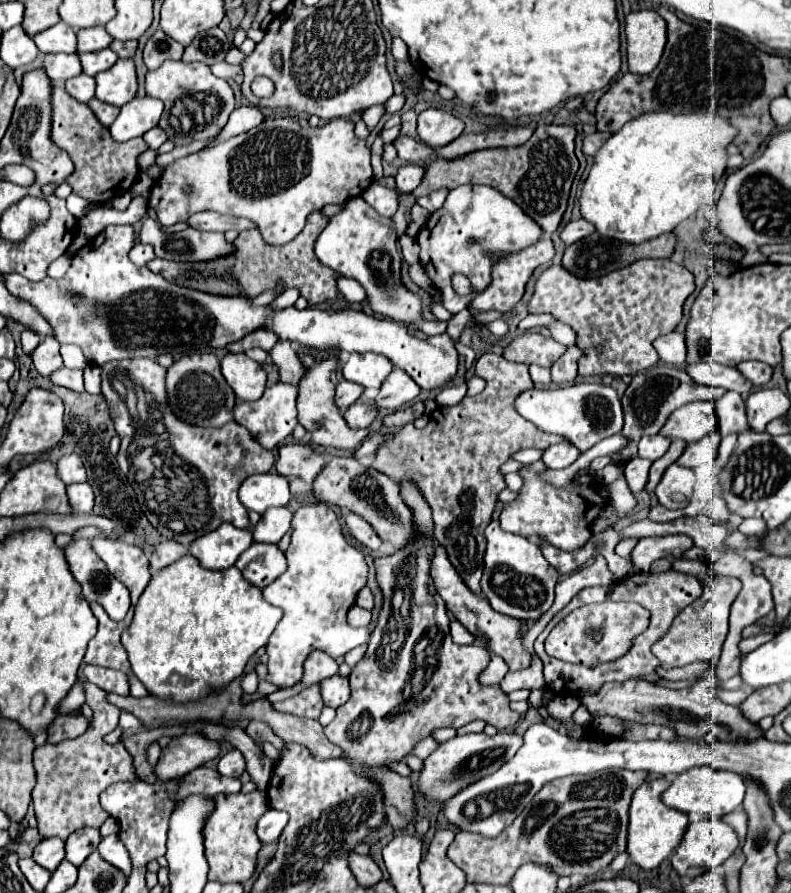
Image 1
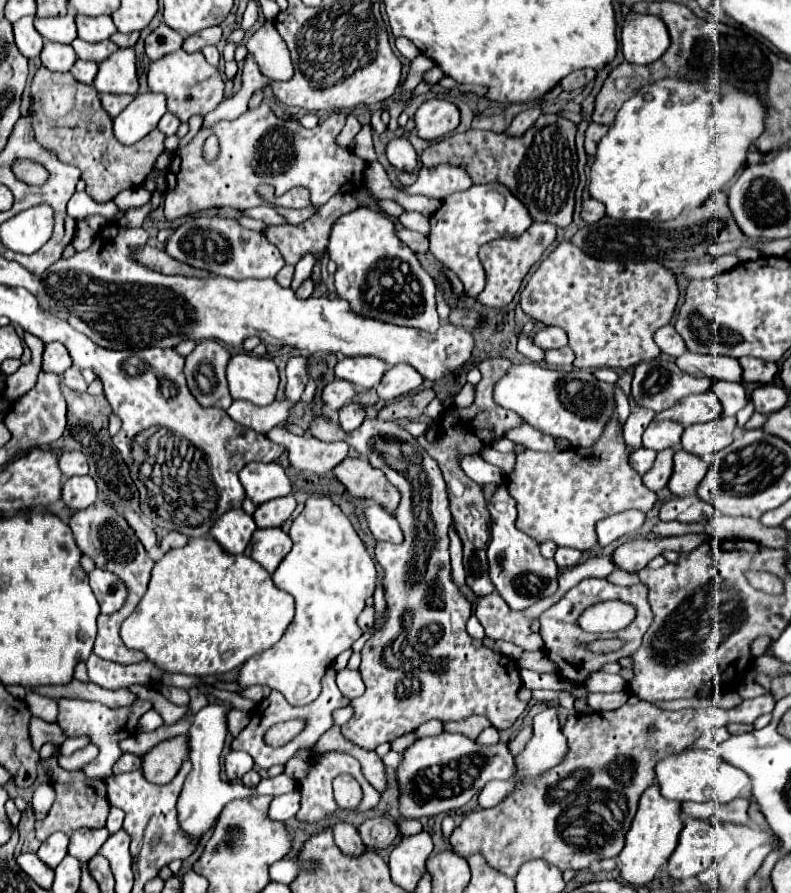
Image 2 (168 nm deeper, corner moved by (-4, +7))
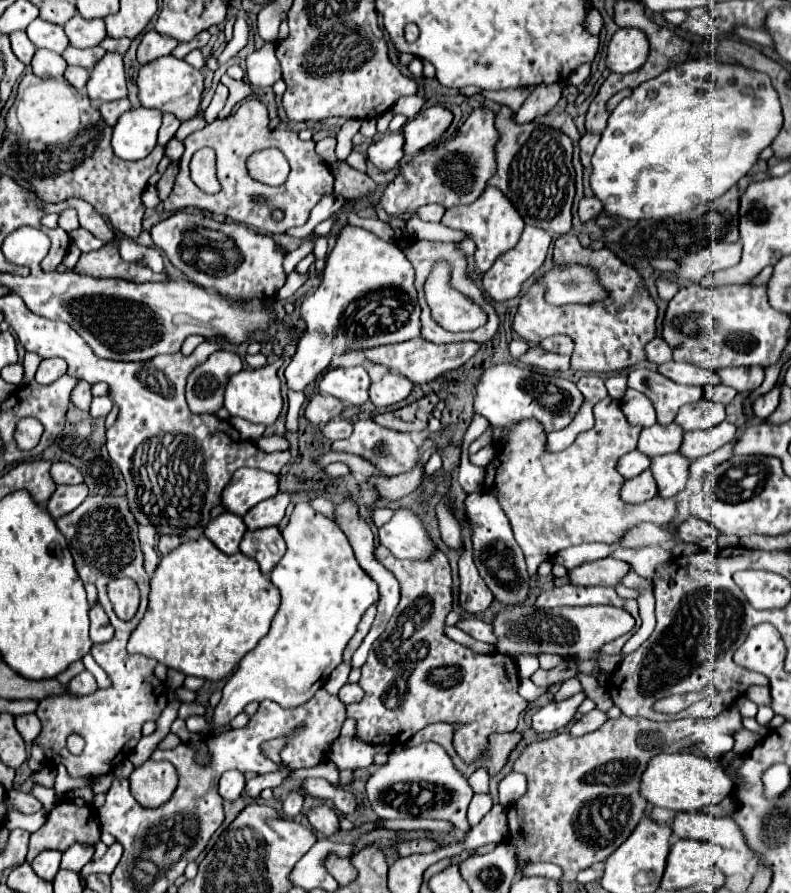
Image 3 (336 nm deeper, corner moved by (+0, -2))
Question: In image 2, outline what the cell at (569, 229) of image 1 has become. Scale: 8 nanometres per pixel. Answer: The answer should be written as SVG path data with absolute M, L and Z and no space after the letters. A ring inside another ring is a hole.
M585 199L583 201L583 209L581 209L581 217L585 223L595 223L605 215L605 207L603 203L599 203L597 199Z

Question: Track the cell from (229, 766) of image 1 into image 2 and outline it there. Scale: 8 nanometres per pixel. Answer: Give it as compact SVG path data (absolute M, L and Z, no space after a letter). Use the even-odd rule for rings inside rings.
M231 751L227 757L225 757L225 773L229 777L229 781L237 781L241 779L247 771L253 769L253 759L251 755L243 753L243 751Z

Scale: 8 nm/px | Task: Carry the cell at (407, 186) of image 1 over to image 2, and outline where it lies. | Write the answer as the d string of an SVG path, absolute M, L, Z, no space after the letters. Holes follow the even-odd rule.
M393 137L389 141L389 145L385 147L385 151L387 151L389 163L397 171L411 173L417 167L417 153L415 153L415 149L407 137Z

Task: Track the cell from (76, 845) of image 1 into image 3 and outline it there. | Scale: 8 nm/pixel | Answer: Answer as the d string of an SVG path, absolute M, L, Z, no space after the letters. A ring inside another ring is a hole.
M73 844L71 848L67 848L63 852L63 860L61 860L61 868L79 872L91 858L93 858L95 848L89 844Z

